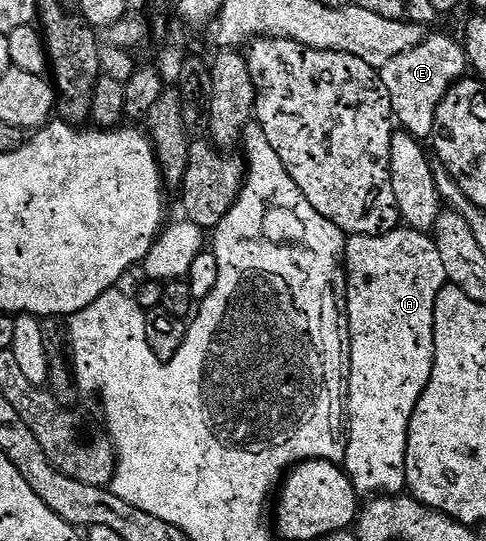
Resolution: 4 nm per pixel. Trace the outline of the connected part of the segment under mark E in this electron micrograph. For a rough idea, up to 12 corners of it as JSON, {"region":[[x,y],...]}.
{"region":[[432,33],[379,67],[395,121],[431,139],[465,77],[459,41]]}

